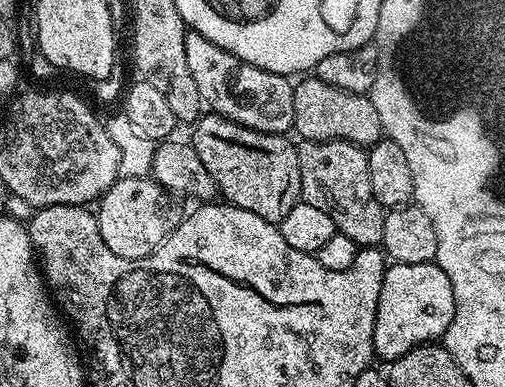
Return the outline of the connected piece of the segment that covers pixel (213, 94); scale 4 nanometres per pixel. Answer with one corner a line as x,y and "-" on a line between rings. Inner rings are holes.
194,31
188,32
185,39
185,60
189,62
189,72
197,82
197,91
201,91
203,104
210,112
262,133
287,135
294,130
295,85
287,82
290,80
284,74
245,63
237,59
237,55
217,47
217,43
209,43
209,39

